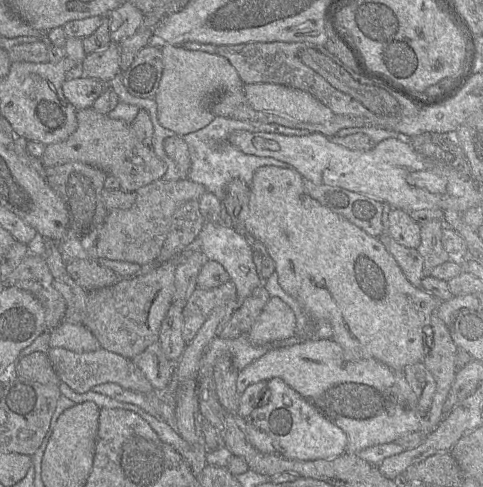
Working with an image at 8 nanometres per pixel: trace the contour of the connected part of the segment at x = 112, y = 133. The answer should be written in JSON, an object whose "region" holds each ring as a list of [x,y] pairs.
{"region":[[[93,107],[78,110],[77,128],[64,141],[48,144],[40,158],[45,167],[82,162],[103,170],[107,175],[114,176],[120,189],[135,193],[138,189],[164,178],[165,163],[155,154],[151,147],[143,145],[134,135],[131,126],[110,118],[106,114],[96,112]]]}

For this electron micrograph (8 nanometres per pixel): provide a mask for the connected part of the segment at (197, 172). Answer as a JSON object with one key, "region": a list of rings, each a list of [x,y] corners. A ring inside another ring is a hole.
{"region":[[[214,116],[213,120],[201,130],[183,135],[181,138],[188,145],[191,158],[188,179],[203,185],[207,191],[212,192],[220,201],[223,200],[225,186],[233,179],[239,179],[249,185],[255,171],[262,166],[292,168],[289,164],[274,158],[249,155],[238,150],[227,141],[229,134],[235,130],[295,136],[303,136],[311,133],[305,129],[288,128],[275,123],[241,121],[222,116]]]}

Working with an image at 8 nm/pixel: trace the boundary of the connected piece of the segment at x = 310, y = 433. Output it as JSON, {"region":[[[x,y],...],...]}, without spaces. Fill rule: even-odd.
{"region":[[[281,378],[268,380],[266,388],[269,392],[267,402],[255,408],[246,419],[247,438],[255,449],[261,453],[277,454],[288,459],[302,461],[331,459],[341,456],[347,451],[348,438],[344,431],[327,420]]]}

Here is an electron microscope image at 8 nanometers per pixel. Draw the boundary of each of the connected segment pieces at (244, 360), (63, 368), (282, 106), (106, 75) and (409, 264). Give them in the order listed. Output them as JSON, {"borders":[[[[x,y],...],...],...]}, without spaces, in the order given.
{"borders":[[[[240,335],[234,339],[215,338],[209,343],[201,360],[199,377],[211,375],[216,360],[223,355],[230,355],[235,367],[240,371],[272,349],[295,345],[300,341],[297,336],[293,336],[283,341],[255,345],[247,335]]],[[[50,347],[46,354],[60,382],[65,383],[76,393],[86,393],[92,387],[104,383],[115,383],[123,389],[132,390],[144,395],[151,394],[155,391],[151,383],[131,360],[105,350],[102,347],[96,351],[84,353],[76,353],[64,348]]],[[[273,83],[243,84],[247,102],[261,112],[287,115],[299,122],[322,124],[333,118],[333,112],[311,94]]],[[[111,42],[104,49],[87,54],[80,66],[85,76],[98,79],[106,84],[120,75],[119,63],[119,45]]],[[[386,233],[381,234],[378,239],[395,259],[405,278],[414,287],[419,288],[426,273],[423,258],[418,251],[398,244]]]]}

